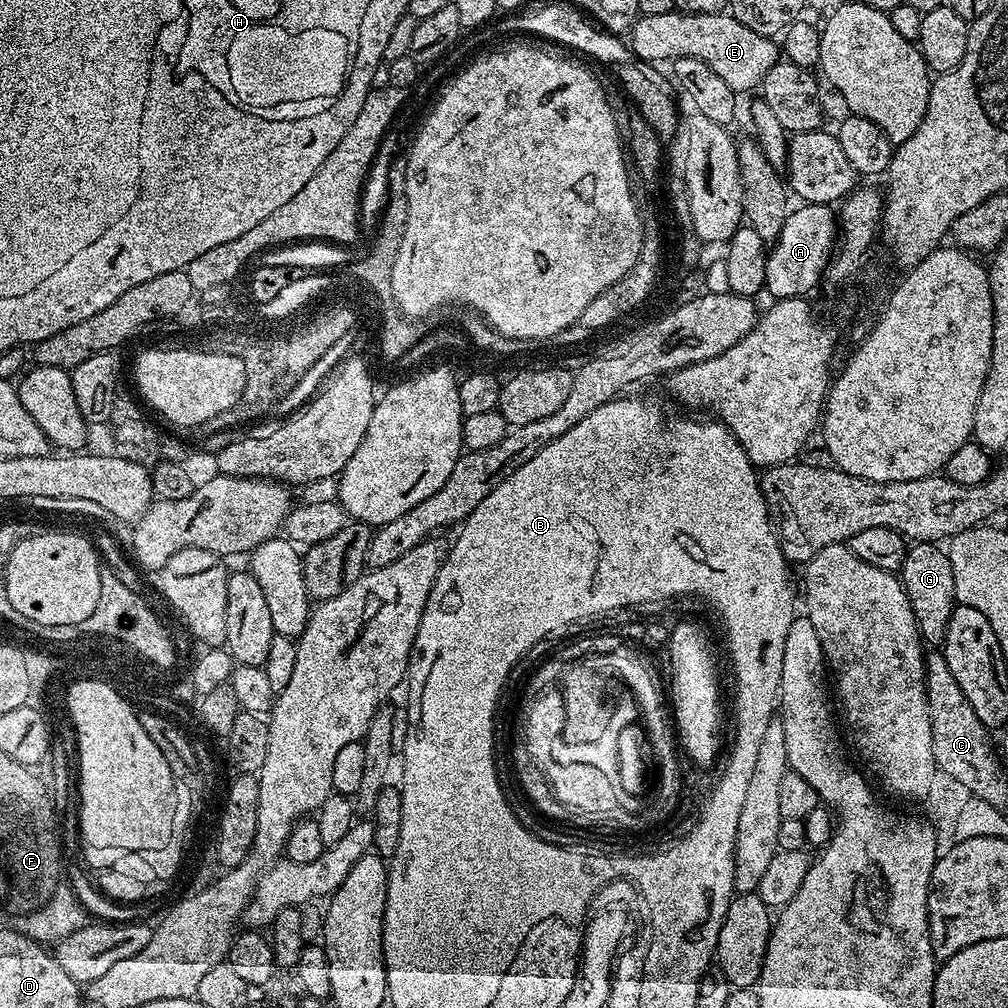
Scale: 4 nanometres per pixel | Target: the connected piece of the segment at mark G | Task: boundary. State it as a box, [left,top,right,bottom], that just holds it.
[898,542,957,645]

